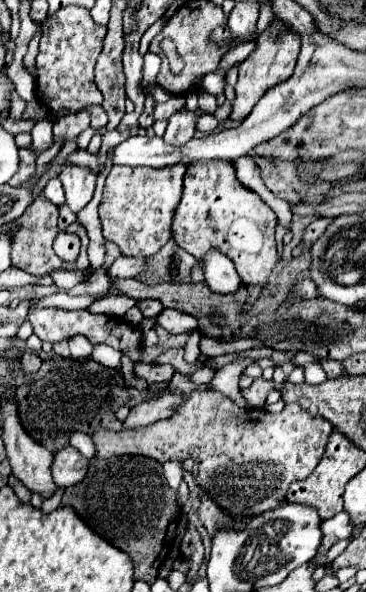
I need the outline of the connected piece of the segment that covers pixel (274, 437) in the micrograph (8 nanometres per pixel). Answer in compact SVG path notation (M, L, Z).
M197 388L189 394L187 402L175 410L171 418L165 418L157 424L149 424L145 428L133 428L129 432L125 430L113 432L113 430L99 426L91 438L97 448L97 458L139 454L139 456L149 456L159 462L185 460L187 456L191 456L193 460L199 460L201 462L199 478L197 478L199 486L207 488L213 500L217 500L225 510L229 510L231 516L241 518L241 516L257 516L259 512L273 510L275 500L287 494L287 488L293 480L307 478L319 464L331 430L333 426L329 424L329 420L311 416L299 404L287 404L283 412L279 414L263 412L263 410L241 410L221 392Z

